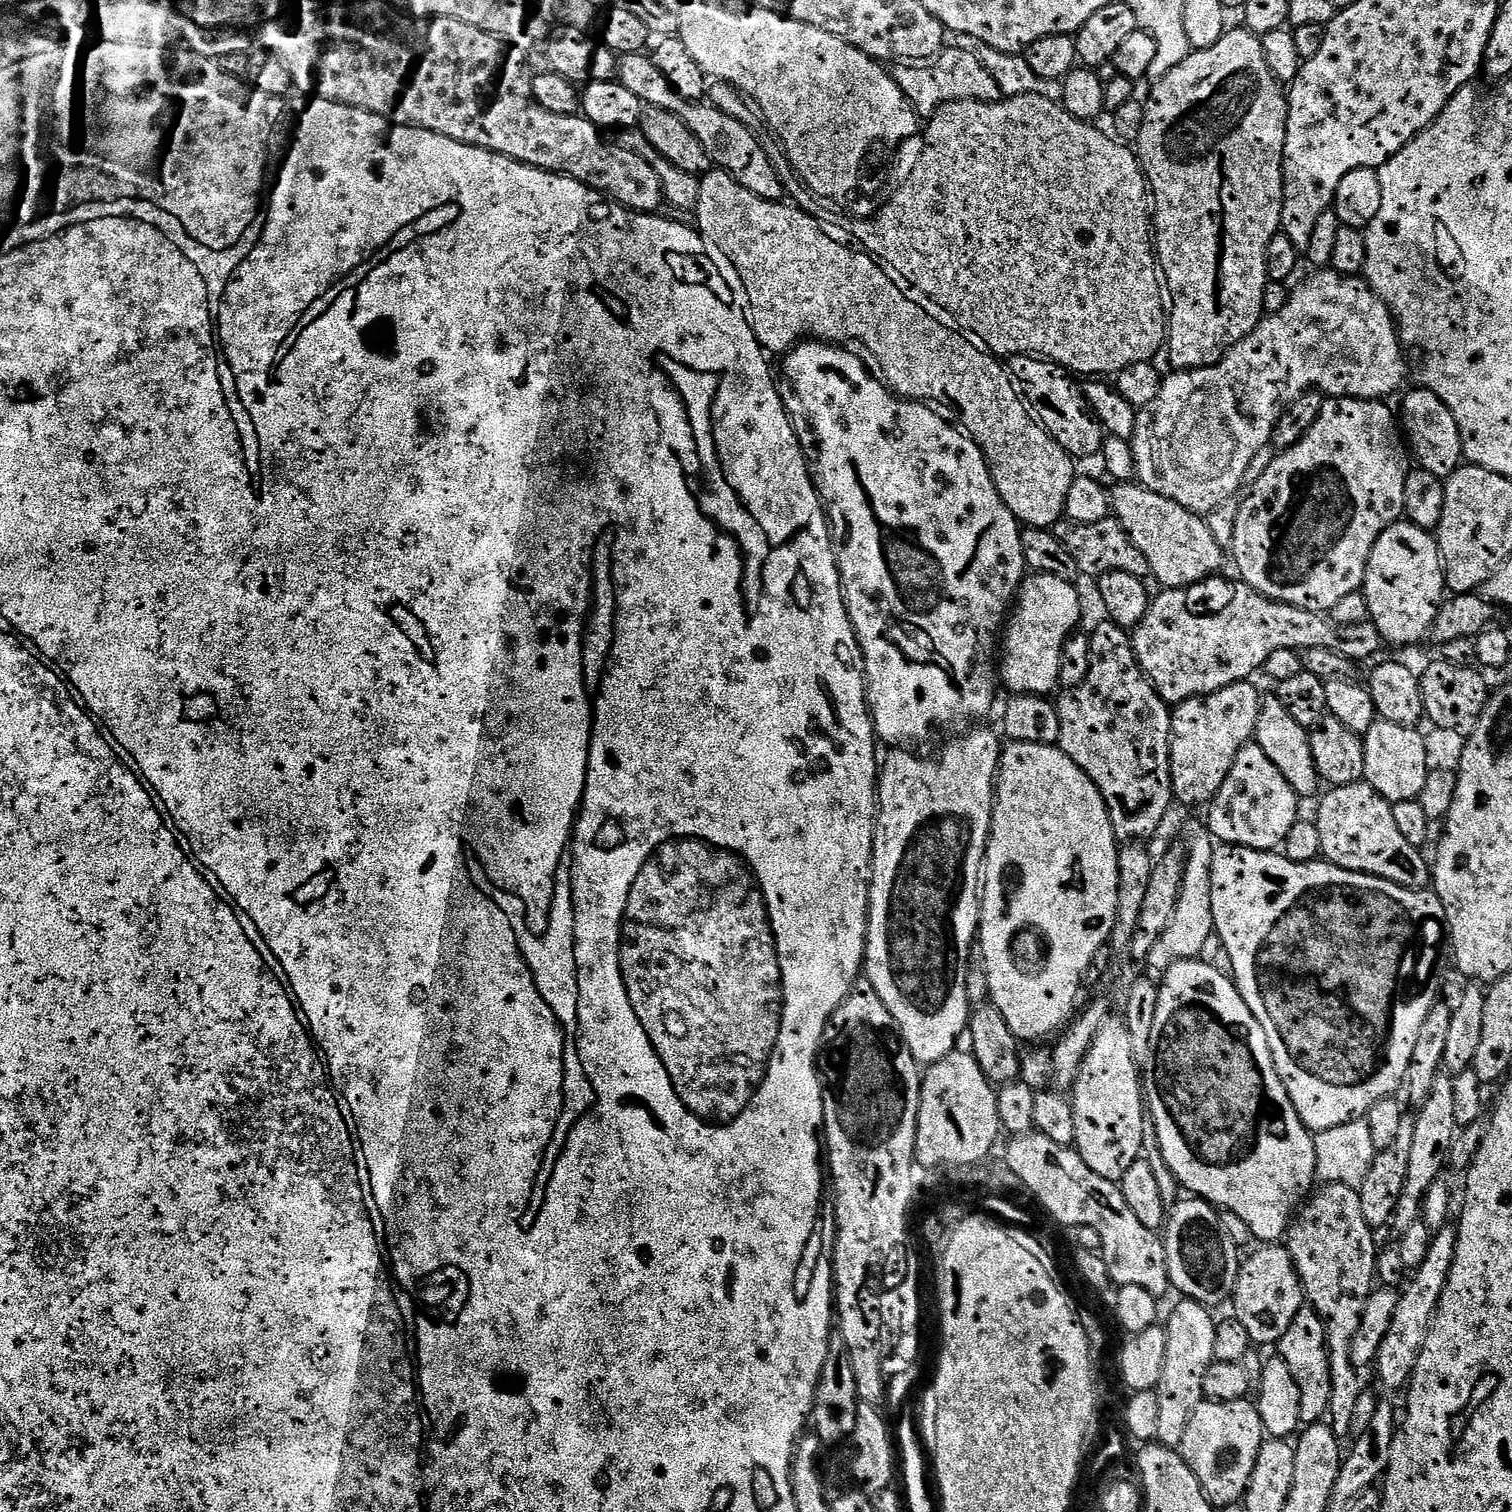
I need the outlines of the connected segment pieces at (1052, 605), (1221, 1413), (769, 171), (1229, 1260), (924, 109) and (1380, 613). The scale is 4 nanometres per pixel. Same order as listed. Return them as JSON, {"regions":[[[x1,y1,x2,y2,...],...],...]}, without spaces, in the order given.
{"regions":[[[1048,572,1029,575,1021,584,1014,611,1002,636,1002,659,998,664,999,679,1003,687,1005,684,1009,688,1009,693,1047,697,1052,694,1048,692,1055,690,1056,683,1060,680,1060,659,1064,656,1064,643,1080,620,1080,592,1076,586,1073,581,1052,576]],[[1205,1399,1194,1410,1178,1451,1212,1503,1225,1506,1237,1503,1248,1491,1265,1439,1259,1407,1251,1399,1234,1402]],[[635,52,620,56,616,65,616,76,634,98,638,98,641,104,650,108,661,108,667,112,674,112,678,118,682,118,684,125,698,138,700,145,706,150,713,165,717,169,729,172,739,184,746,186,754,194,758,194,764,200,779,201,784,192,780,180,776,177,776,168,772,165,770,157,764,153,761,137,756,136,738,118,730,118,730,114,722,114,722,110,713,108,707,102,693,102,679,96,672,83,658,70,658,66,652,61,651,55,644,52]],[[1180,1198,1171,1205,1173,1208,1168,1216,1168,1229,1162,1232,1168,1282,1173,1289,1180,1291,1181,1297,1215,1306,1235,1293,1242,1255,1236,1249,1235,1238,1224,1225,1225,1217,1206,1200,1188,1199,1192,1200]],[[945,47,937,56,919,66,912,62,897,63,891,73,894,82,902,94,906,94,920,118,931,117,941,106,955,100,977,100,992,104,1002,96,998,82,994,82,990,70,982,66,979,55,975,51,967,52,964,48]],[[1411,522,1391,524,1376,539,1376,545,1372,548,1368,559,1368,575,1362,591,1371,602,1371,623,1375,624,1387,643,1389,640,1392,644,1416,644,1423,636,1427,637,1436,623,1438,609,1445,599,1444,592,1446,593,1446,573,1437,537,1429,529,1420,528]]]}

